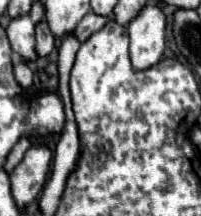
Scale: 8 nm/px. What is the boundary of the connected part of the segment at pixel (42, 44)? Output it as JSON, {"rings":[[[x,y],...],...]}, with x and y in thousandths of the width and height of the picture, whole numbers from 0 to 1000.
{"rings":[[[214,102],[214,139],[194,130],[194,204],[184,204],[184,250],[194,259],[234,259],[264,231],[264,167],[234,130],[234,111]]]}

